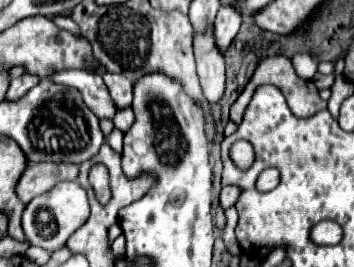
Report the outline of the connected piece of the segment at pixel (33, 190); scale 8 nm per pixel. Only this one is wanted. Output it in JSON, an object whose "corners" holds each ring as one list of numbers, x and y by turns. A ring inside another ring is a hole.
{"corners":[[37,163,25,169,17,183,17,197,23,203,29,203,33,197,47,193,59,181,73,181,77,179,79,167,73,163,55,165,55,163]]}

